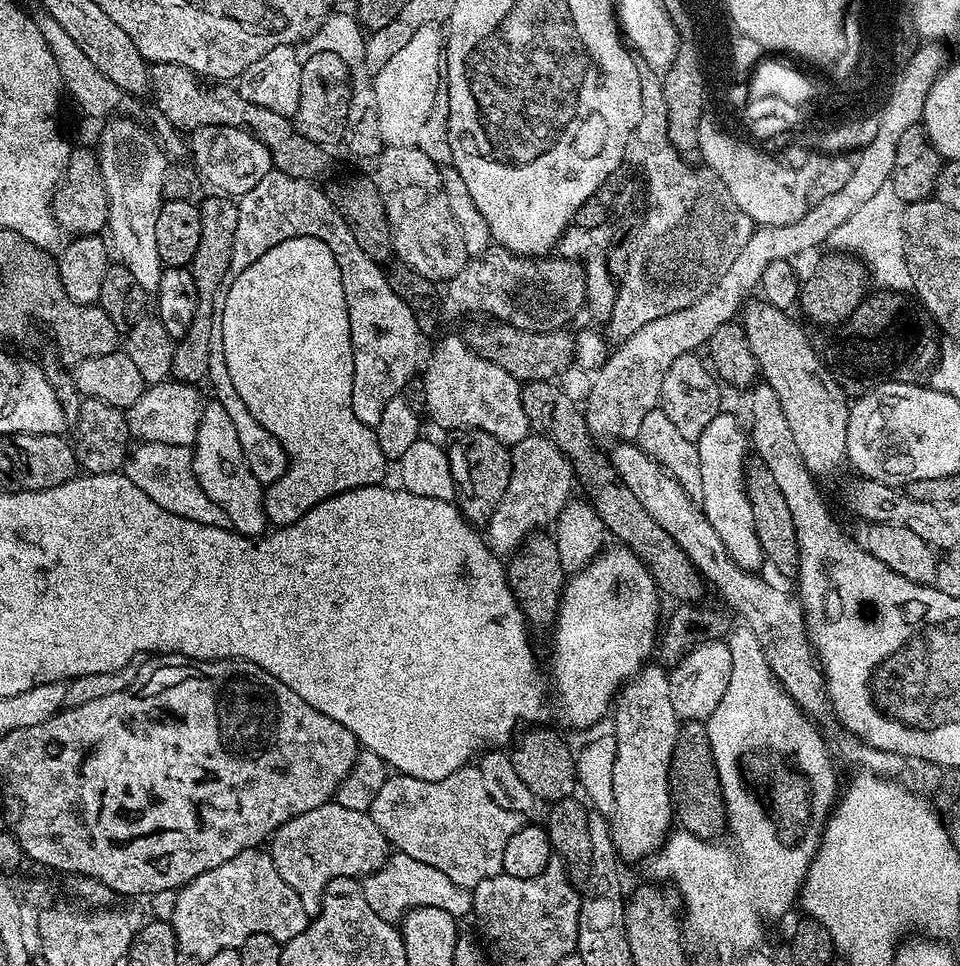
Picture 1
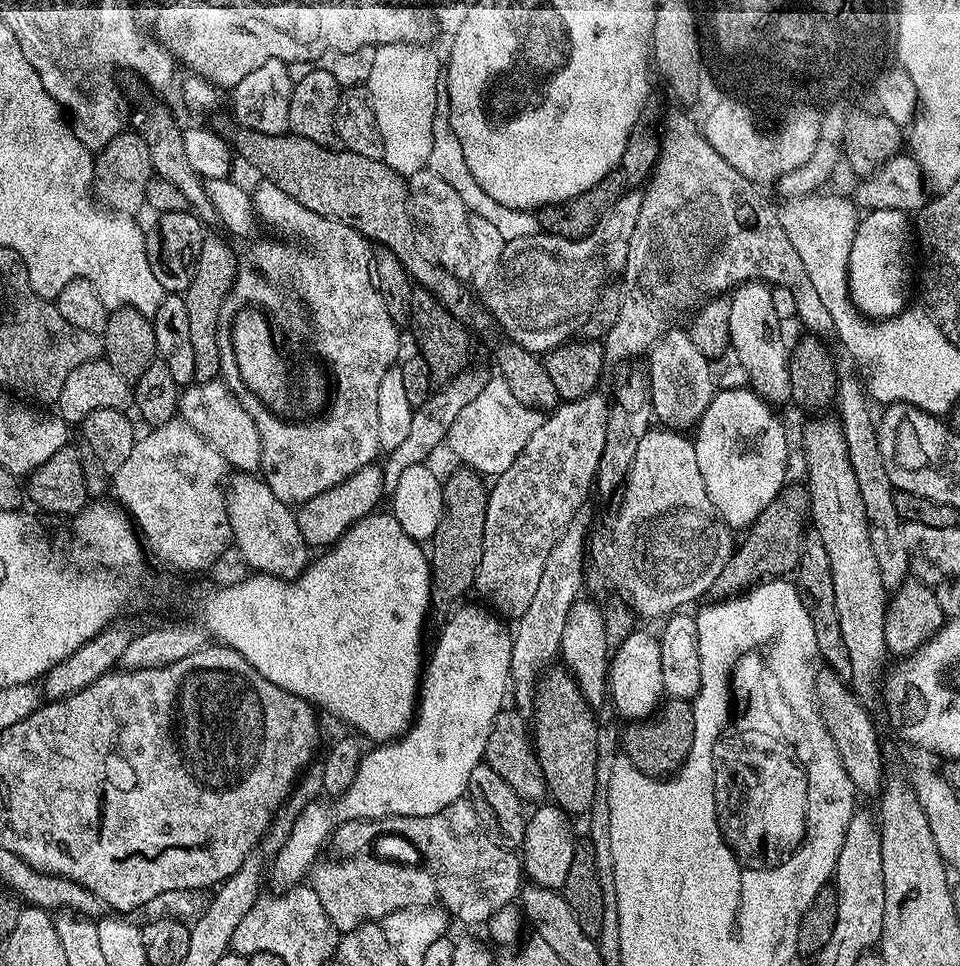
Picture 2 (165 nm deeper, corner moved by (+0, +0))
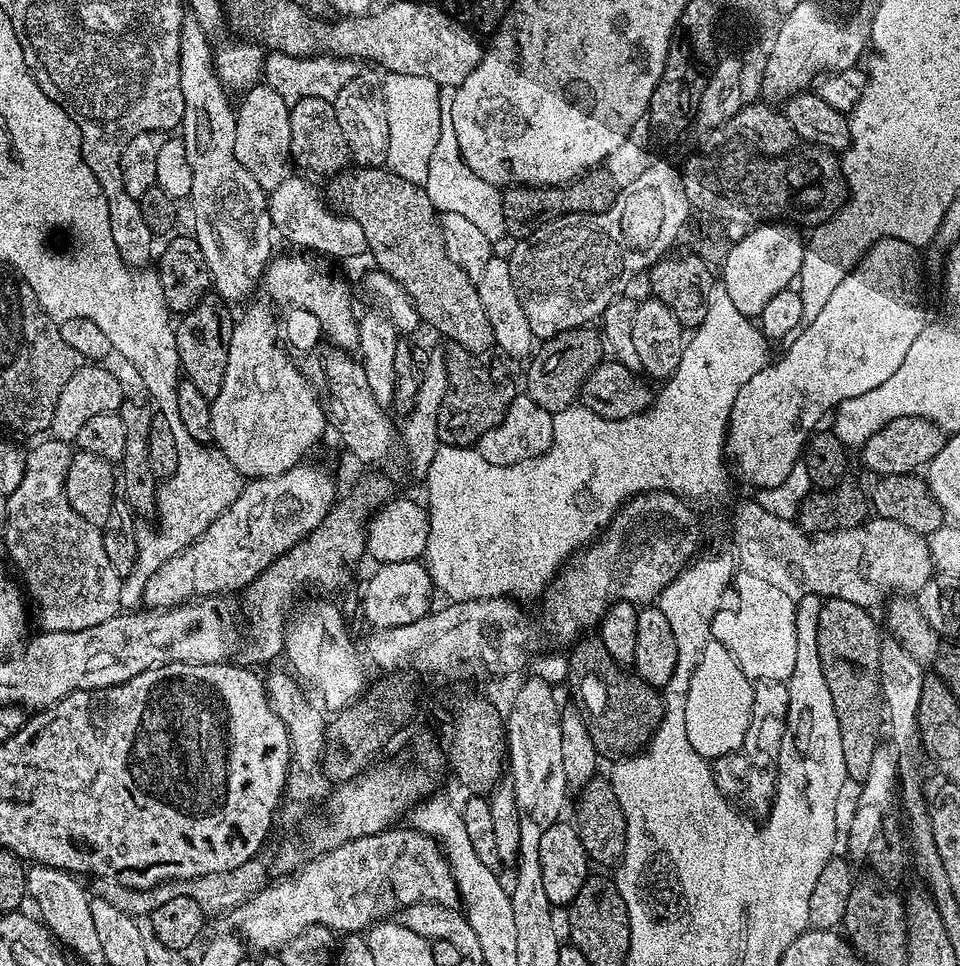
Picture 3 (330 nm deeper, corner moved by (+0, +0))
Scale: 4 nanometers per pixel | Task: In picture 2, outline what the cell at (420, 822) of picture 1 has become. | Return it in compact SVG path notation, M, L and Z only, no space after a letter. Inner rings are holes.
M467 799L455 800L453 804L446 806L444 810L438 810L436 814L429 816L387 816L381 820L351 820L336 827L336 831L330 837L331 847L336 847L341 857L359 856L375 842L379 836L384 836L387 832L393 832L396 836L401 836L404 840L409 840L418 851L424 855L423 863L426 865L432 877L436 880L436 894L439 903L446 909L449 917L461 920L464 924L483 925L489 921L494 904L488 901L488 892L495 888L504 887L506 891L515 893L522 884L522 860L515 851L501 846L486 831L480 816L476 813L476 807Z

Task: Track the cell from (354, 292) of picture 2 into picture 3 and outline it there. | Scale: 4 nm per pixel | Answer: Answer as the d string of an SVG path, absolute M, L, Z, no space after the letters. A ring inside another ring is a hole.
M293 174L282 182L268 196L268 209L272 219L272 227L288 240L293 240L302 248L325 252L328 256L341 256L348 260L351 256L365 255L368 252L366 234L362 234L362 226L354 222L354 218L345 216L331 207L320 192L303 175Z

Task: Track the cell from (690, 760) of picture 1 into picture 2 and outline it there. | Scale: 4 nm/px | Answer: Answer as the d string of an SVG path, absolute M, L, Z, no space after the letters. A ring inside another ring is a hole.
M665 699L654 718L632 722L622 732L622 752L628 755L627 763L637 768L644 778L671 778L679 772L684 761L692 754L697 732L691 700Z

